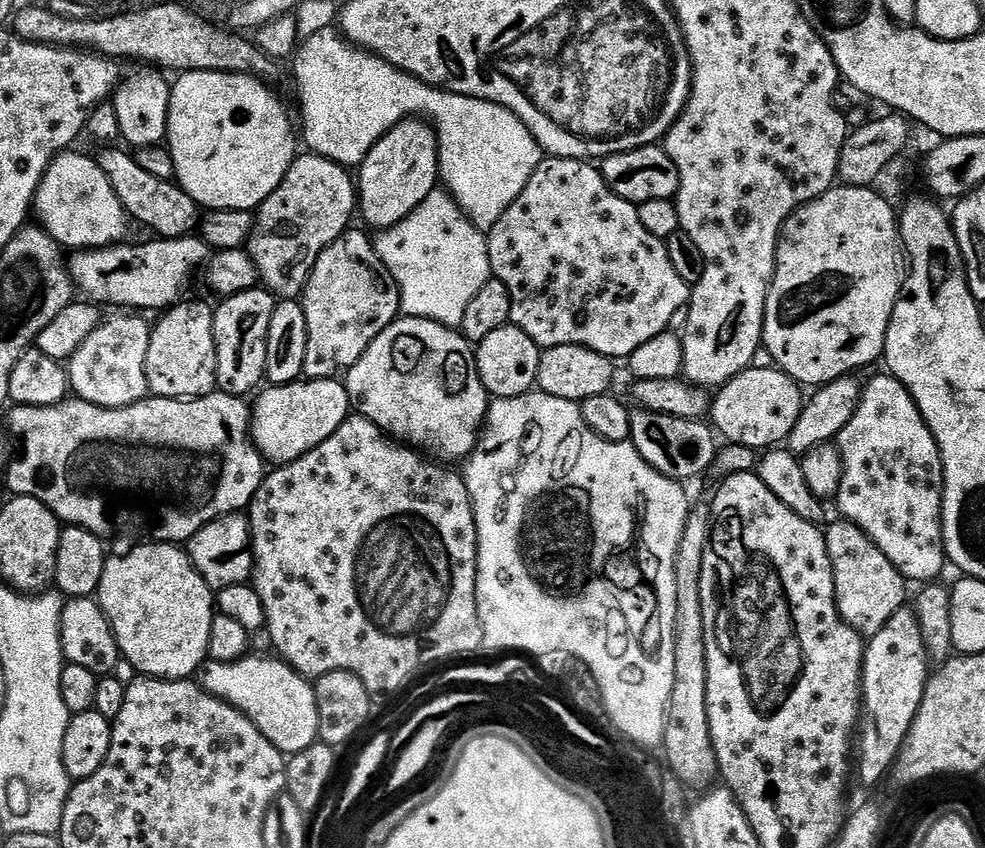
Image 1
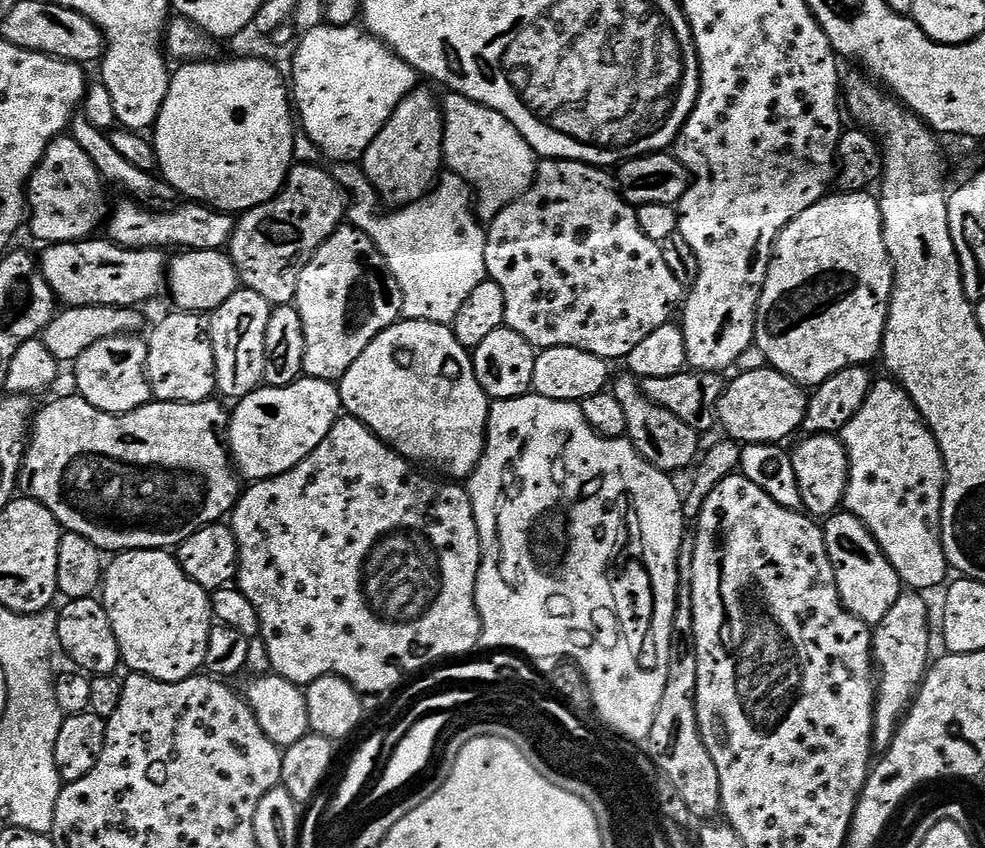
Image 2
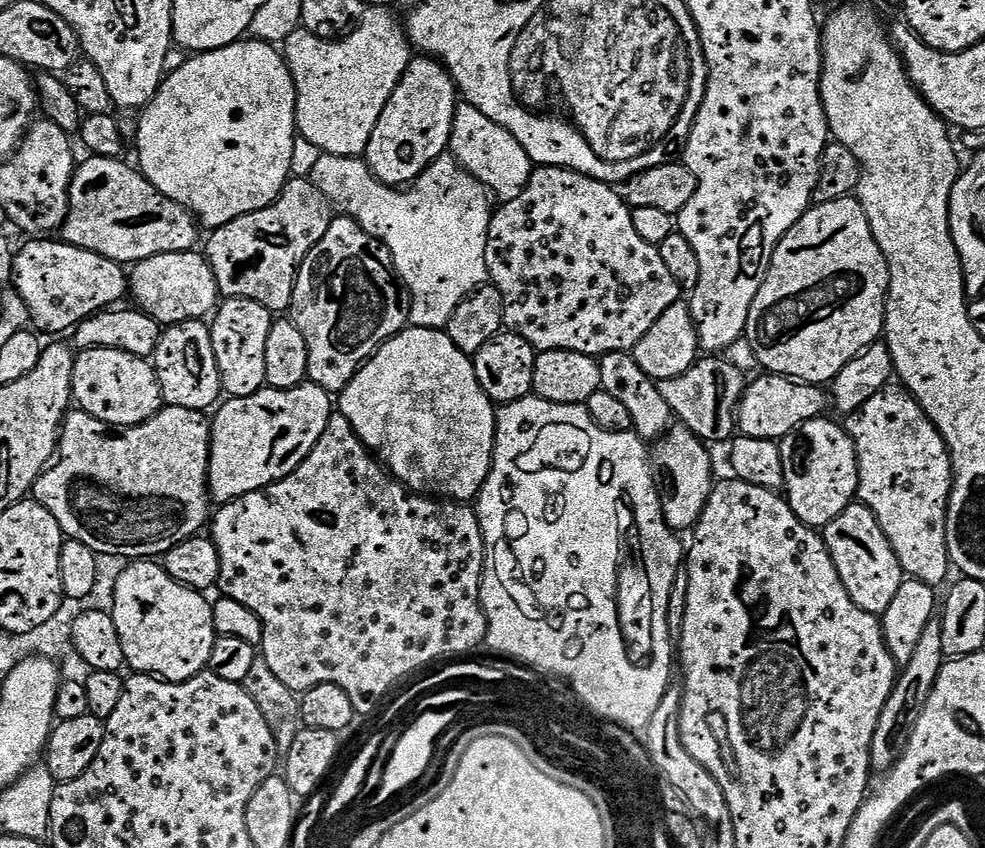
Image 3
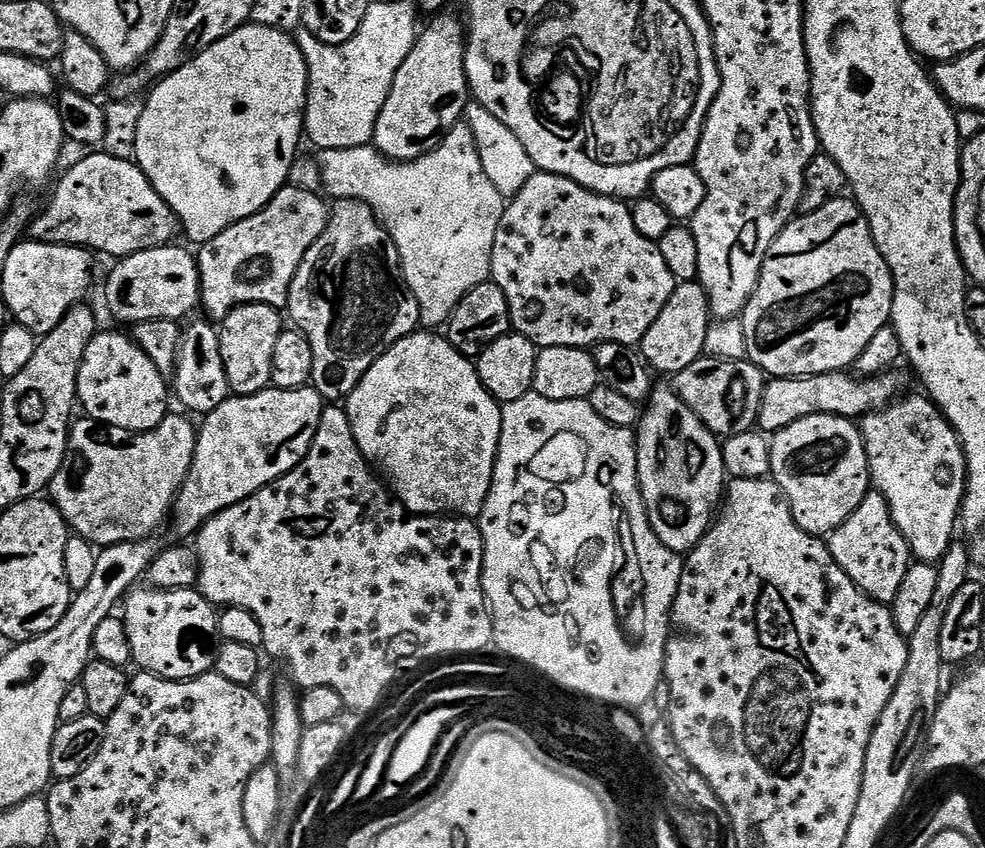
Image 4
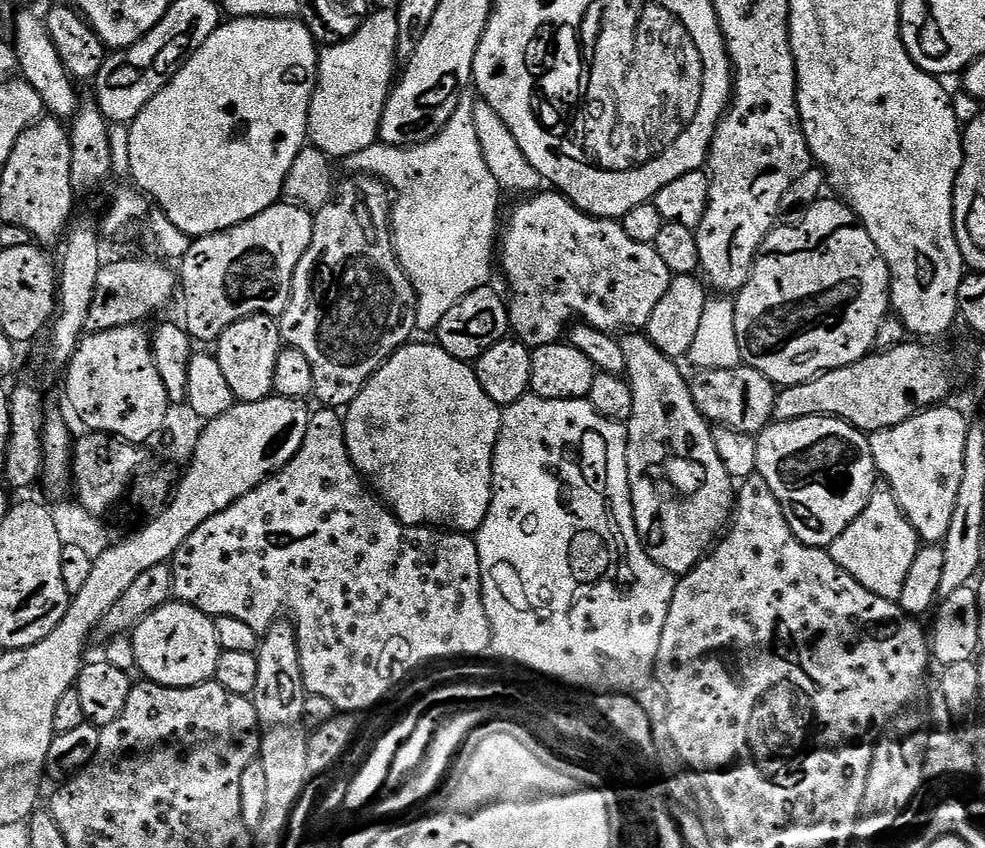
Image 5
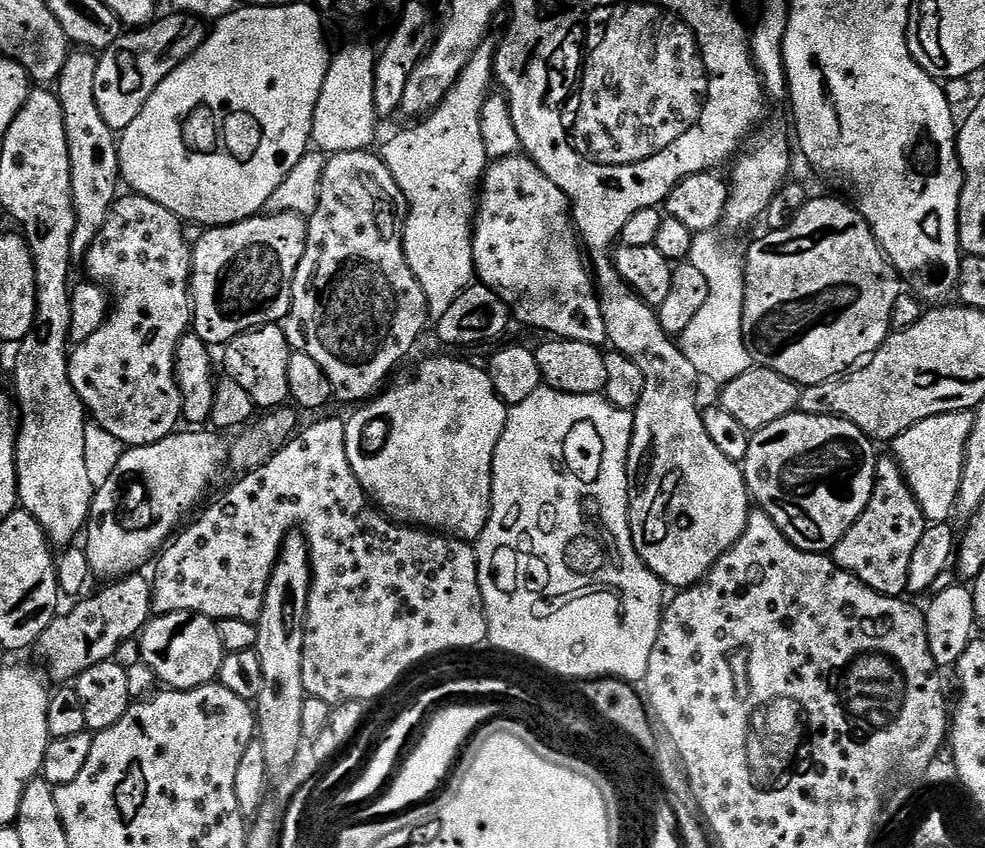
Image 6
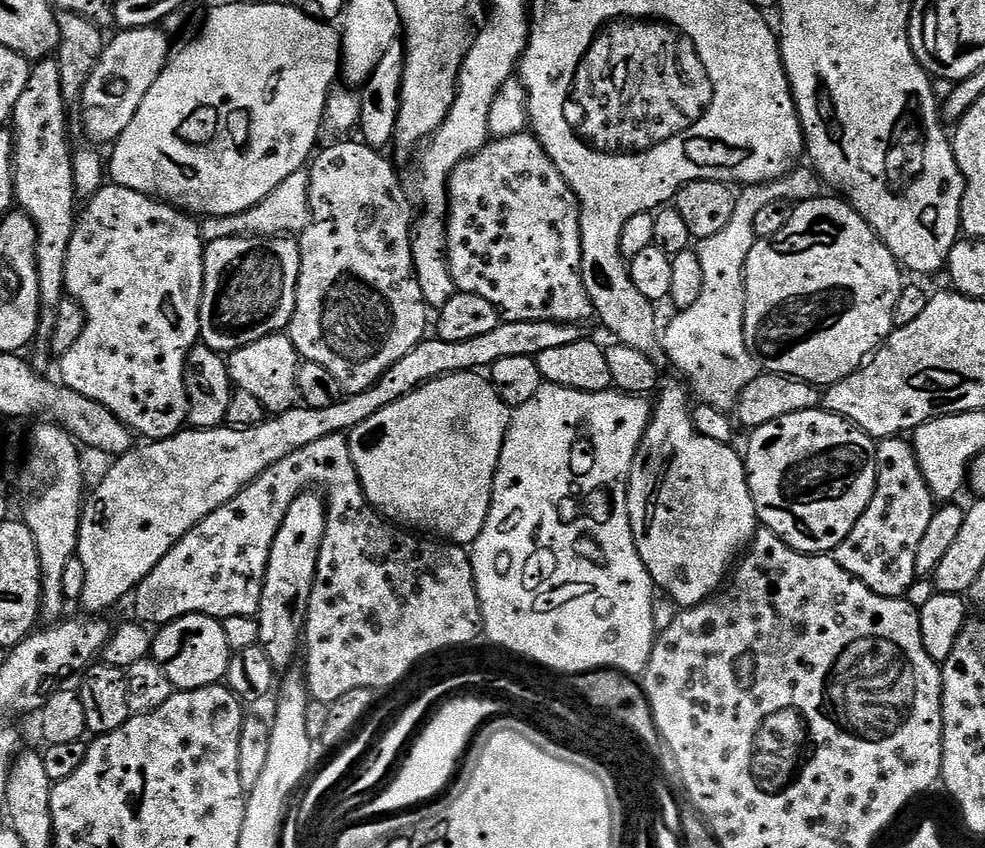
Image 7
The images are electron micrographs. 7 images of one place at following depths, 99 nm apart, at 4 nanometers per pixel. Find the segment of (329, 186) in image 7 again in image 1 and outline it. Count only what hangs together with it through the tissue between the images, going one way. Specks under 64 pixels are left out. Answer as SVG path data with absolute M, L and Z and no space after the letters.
M356 226L349 227L314 262L312 273L302 293L302 303L306 314L306 362L304 363L304 376L309 380L327 380L347 373L362 358L362 354L401 315L400 288L394 278L388 275L380 256L376 252L373 237L367 231L359 232Z

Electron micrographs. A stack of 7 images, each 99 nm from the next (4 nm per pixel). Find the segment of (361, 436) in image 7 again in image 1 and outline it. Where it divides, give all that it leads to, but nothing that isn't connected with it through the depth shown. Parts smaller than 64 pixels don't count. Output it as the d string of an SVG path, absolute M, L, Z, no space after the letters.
M417 316L398 318L386 330L382 330L382 334L378 334L378 338L374 338L374 342L370 342L370 346L364 351L362 358L358 358L356 365L348 369L346 373L346 387L351 407L359 415L365 416L370 422L374 422L374 426L378 426L382 431L388 433L393 440L405 446L411 446L421 453L427 454L429 457L439 458L444 462L452 462L448 460L460 459L460 461L463 461L465 458L471 456L472 451L476 449L477 439L484 427L490 403L489 394L484 389L484 383L476 369L476 353L473 345L469 344L459 331L447 328L445 324L439 324L433 320L418 318Z

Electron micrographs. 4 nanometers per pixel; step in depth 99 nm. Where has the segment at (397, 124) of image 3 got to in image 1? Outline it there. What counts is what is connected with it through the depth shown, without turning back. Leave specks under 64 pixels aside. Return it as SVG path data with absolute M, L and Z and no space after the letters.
M419 119L403 120L372 147L370 154L366 154L364 163L359 165L359 215L364 215L369 229L393 228L405 220L431 192L437 191L439 180L440 143L436 140L435 131Z

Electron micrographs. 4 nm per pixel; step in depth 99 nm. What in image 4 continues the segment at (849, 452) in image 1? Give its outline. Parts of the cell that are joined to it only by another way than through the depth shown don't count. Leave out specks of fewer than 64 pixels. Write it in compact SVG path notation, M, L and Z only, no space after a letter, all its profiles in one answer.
M927 395L897 399L859 421L866 446L870 484L884 495L890 514L917 561L936 564L954 543L960 505L968 482L968 463L960 436Z

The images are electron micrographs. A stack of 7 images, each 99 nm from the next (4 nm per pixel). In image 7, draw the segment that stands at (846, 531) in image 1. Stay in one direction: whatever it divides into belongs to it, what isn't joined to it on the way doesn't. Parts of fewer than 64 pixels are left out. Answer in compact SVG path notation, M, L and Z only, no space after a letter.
M889 438L875 445L876 489L870 498L870 506L854 522L854 530L836 547L838 566L854 578L858 578L879 596L905 595L904 591L918 580L916 555L918 542L930 526L934 511L934 497L922 478L916 454L911 443L904 438Z

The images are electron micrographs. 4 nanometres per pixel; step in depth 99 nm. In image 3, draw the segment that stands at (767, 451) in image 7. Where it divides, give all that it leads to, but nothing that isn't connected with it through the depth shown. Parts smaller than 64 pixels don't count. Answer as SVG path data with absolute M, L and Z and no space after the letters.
M828 419L806 422L779 441L784 471L783 491L788 505L806 527L817 530L834 522L846 506L854 503L860 491L854 442L848 437L848 429L843 423L835 424Z

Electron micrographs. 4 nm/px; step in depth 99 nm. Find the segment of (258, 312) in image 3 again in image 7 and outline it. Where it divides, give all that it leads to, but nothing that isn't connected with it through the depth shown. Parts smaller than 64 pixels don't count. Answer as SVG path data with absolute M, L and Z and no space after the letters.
M287 334L258 338L250 346L242 346L227 357L228 376L239 391L252 394L265 413L284 412L297 403L296 375L302 357Z

